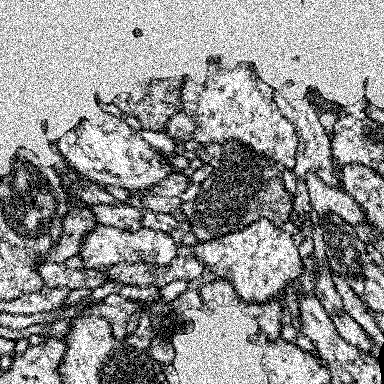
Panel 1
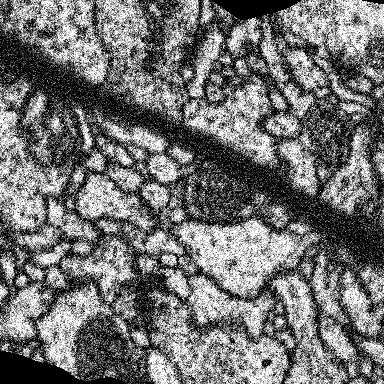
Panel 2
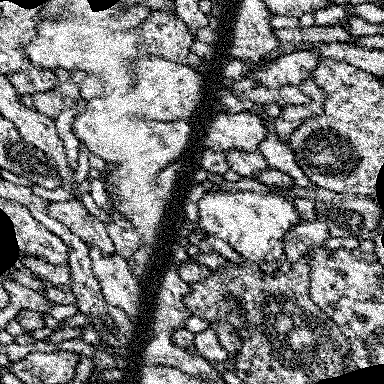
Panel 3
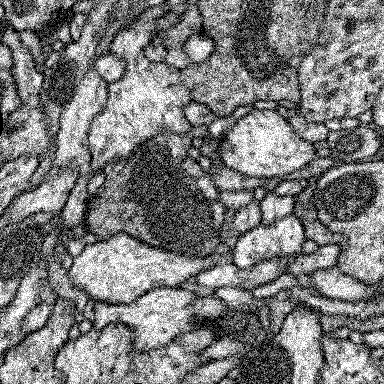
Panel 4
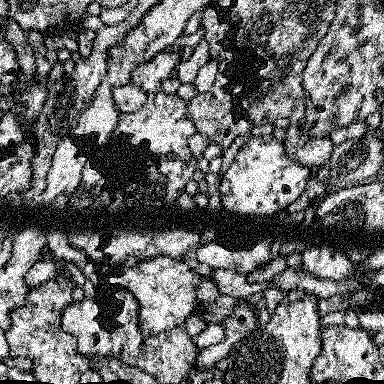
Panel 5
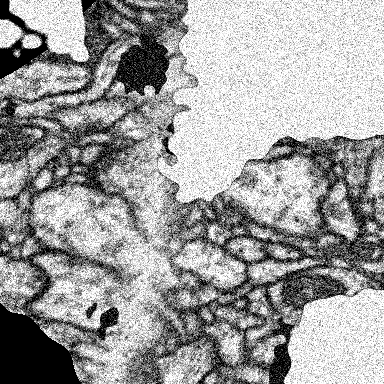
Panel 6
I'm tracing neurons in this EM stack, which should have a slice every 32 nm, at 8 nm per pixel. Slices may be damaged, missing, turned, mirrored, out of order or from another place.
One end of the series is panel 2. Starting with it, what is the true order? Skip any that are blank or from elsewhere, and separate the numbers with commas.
2, 1, 4, 5, 3, 6

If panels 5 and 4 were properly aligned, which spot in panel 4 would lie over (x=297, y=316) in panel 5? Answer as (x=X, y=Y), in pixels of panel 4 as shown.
(x=303, y=329)

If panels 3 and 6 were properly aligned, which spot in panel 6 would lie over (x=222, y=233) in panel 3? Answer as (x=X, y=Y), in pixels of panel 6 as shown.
(x=260, y=166)

